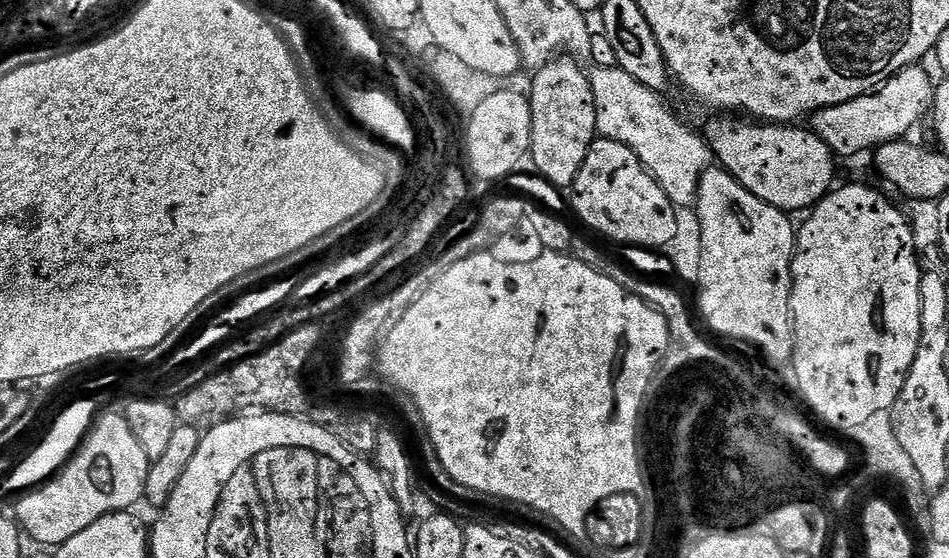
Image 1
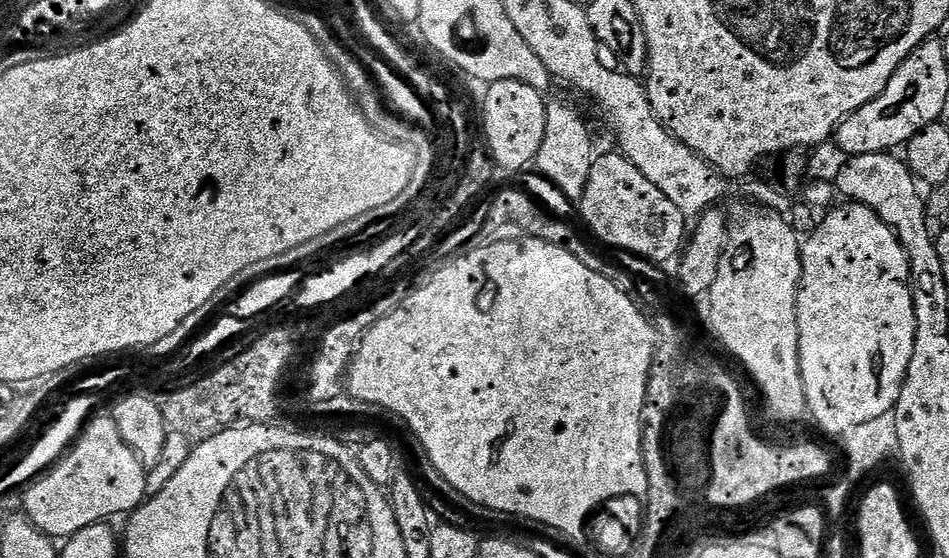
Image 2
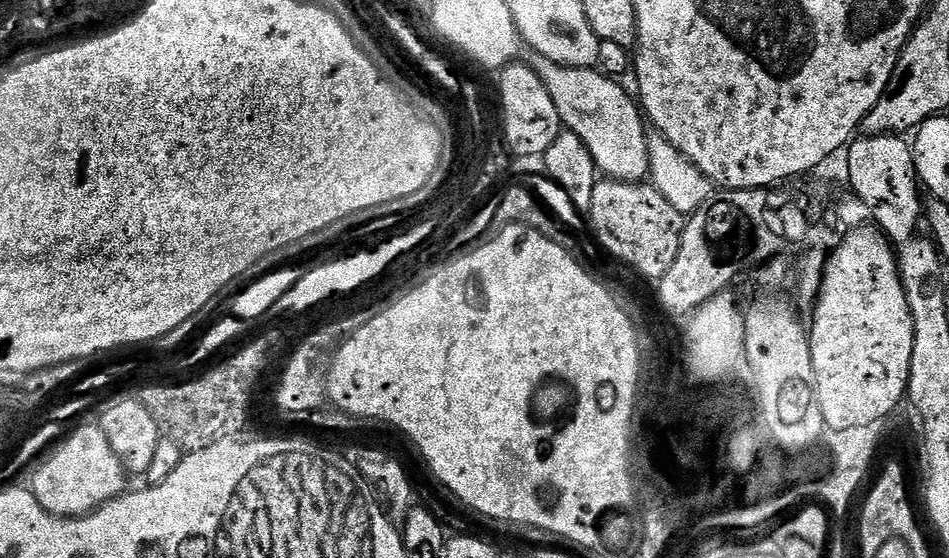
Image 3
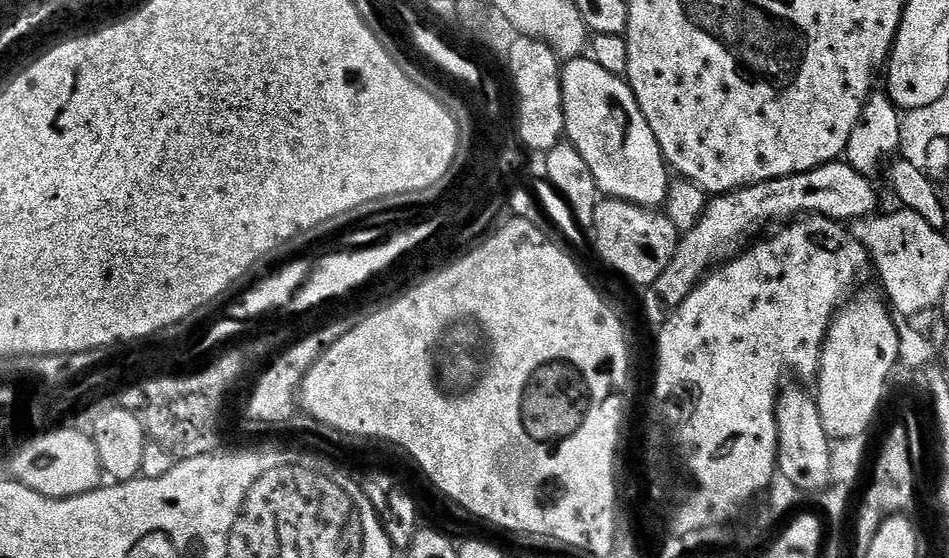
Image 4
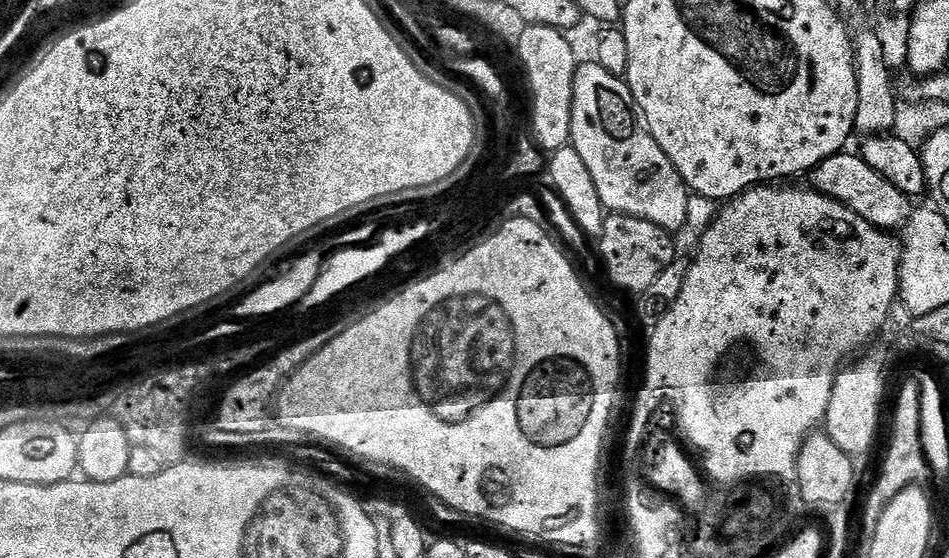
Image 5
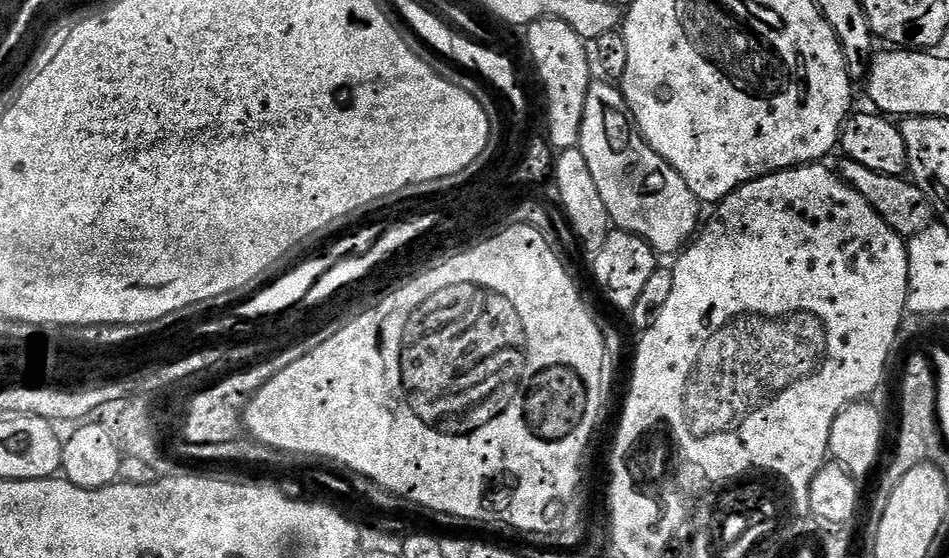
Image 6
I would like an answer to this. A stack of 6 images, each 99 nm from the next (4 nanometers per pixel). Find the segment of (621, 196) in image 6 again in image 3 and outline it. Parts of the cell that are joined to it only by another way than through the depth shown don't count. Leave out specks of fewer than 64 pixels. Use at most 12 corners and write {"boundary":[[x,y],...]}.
{"boundary":[[534,51],[528,67],[613,180],[648,176],[633,93],[596,68]]}

